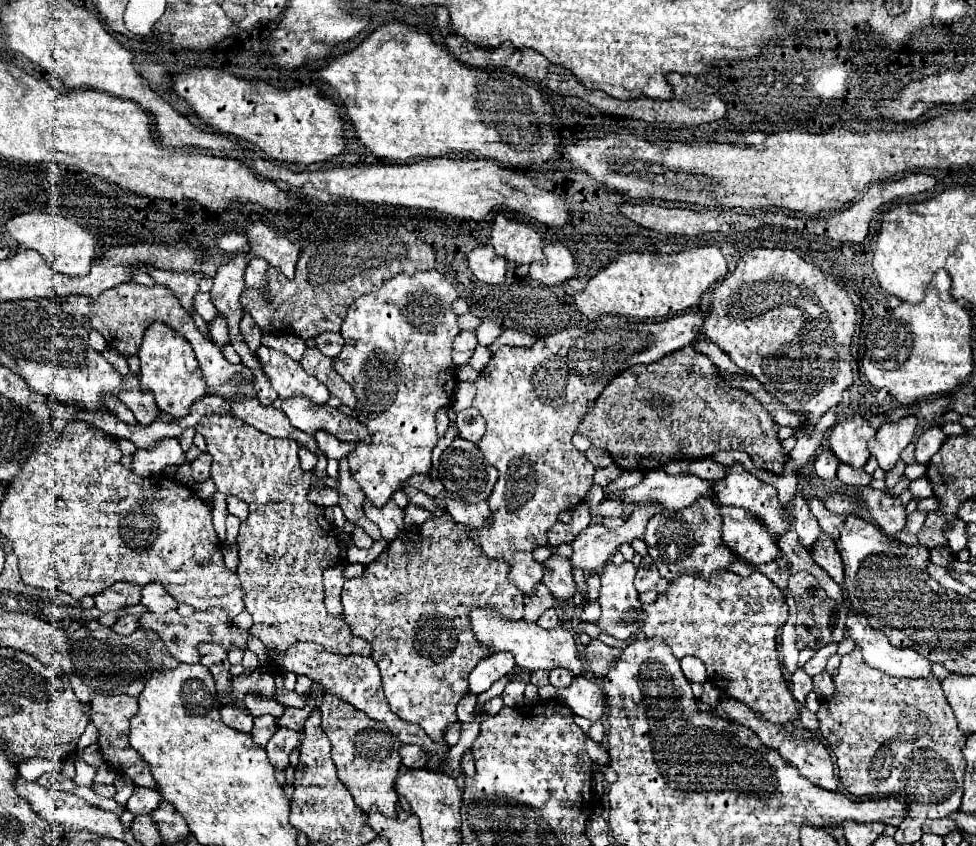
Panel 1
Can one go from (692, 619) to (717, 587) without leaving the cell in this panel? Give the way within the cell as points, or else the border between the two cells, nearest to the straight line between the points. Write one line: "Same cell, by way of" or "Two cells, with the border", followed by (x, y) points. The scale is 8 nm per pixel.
Same cell, by way of (696, 593)

